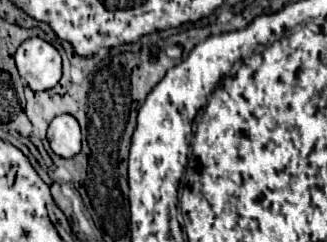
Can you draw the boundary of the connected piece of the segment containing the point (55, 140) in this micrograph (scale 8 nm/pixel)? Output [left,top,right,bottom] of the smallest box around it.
[47,114,81,158]

